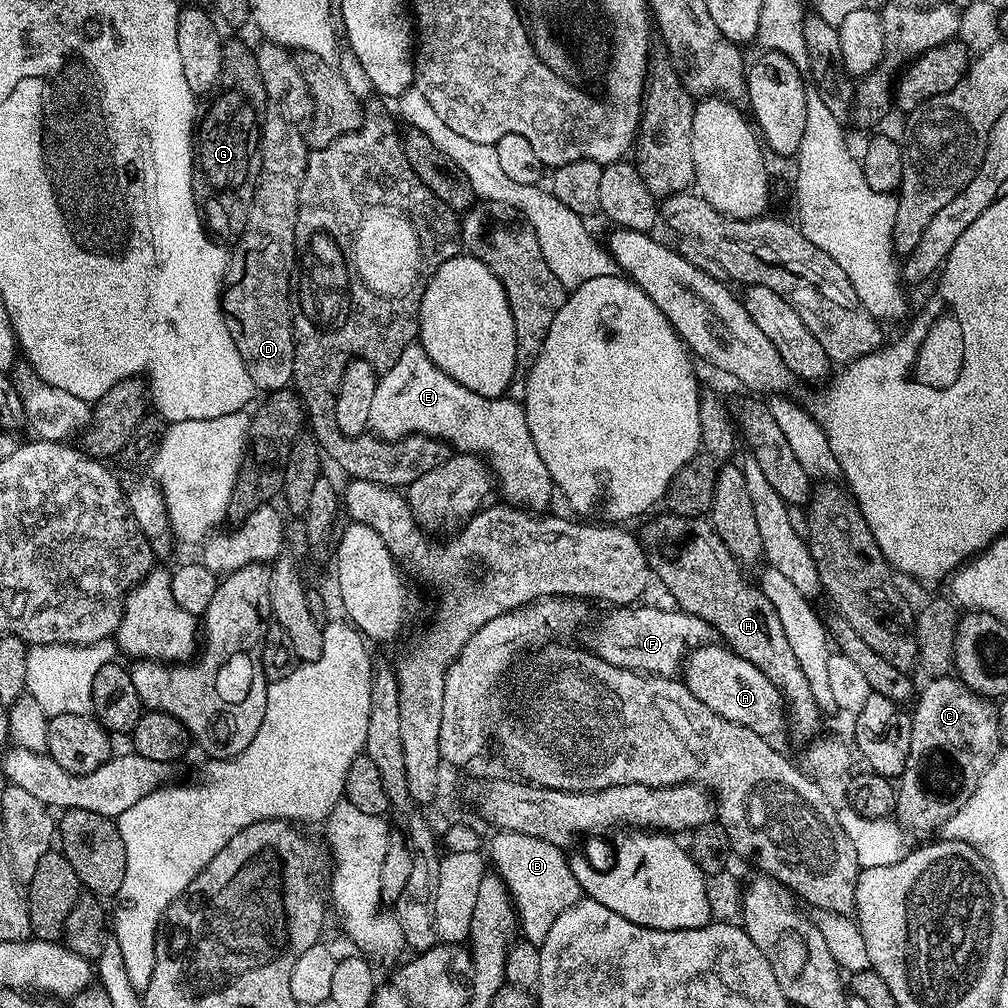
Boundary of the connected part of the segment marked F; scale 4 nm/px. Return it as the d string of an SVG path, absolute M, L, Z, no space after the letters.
M616 606L600 620L600 629L592 636L591 651L601 656L606 662L610 662L619 668L629 668L635 672L651 674L653 676L675 677L676 672L681 671L686 657L691 649L699 648L713 639L712 627L702 618L694 618L690 614L679 610L667 612L664 608L640 608L641 606Z

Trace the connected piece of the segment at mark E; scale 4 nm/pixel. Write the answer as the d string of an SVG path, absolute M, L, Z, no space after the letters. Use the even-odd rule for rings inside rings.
M414 342L410 346L406 346L406 350L402 350L402 358L398 358L398 362L394 362L394 366L390 366L388 372L383 373L376 381L376 389L374 390L374 399L370 409L369 429L381 440L401 440L403 436L434 436L445 440L457 453L470 452L483 458L488 467L492 469L495 483L498 485L500 492L507 503L523 508L529 512L537 514L543 513L544 508L551 502L554 497L554 485L550 478L550 470L546 470L546 462L542 462L542 454L538 454L538 446L534 446L534 438L530 438L530 426L526 426L526 414L524 413L524 405L519 399L508 400L507 395L503 396L483 396L482 394L474 394L474 390L466 390L466 386L462 386L462 382L456 382L454 378L450 378L450 374L446 374L438 366L434 366L434 362L426 354L426 350L419 342Z

